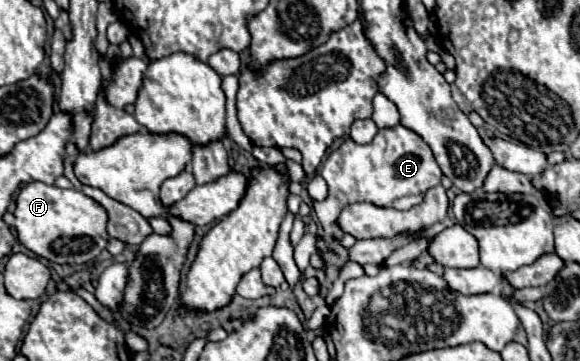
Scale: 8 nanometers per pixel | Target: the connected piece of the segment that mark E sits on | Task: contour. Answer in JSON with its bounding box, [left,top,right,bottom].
[314,125,442,239]

